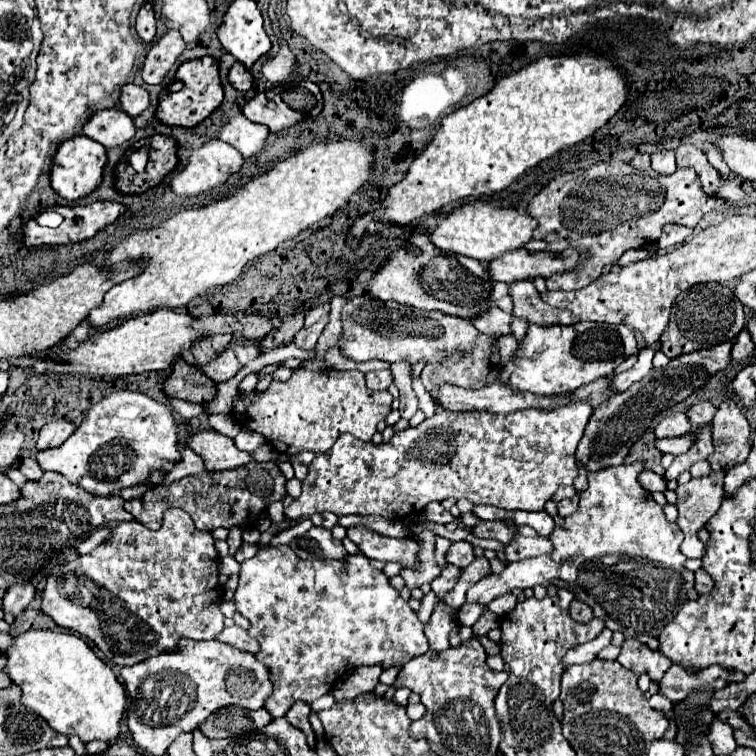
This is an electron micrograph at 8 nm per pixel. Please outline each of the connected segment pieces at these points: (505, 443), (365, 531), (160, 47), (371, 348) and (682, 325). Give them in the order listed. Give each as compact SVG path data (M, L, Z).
M570 401L570 405L558 409L522 409L514 413L490 413L490 411L438 411L424 419L418 427L408 427L388 443L374 445L364 443L354 435L340 435L334 447L326 453L318 453L308 465L308 477L302 481L302 493L286 509L284 517L298 519L300 515L314 515L330 511L342 515L380 515L386 519L398 519L412 513L420 513L428 503L442 503L448 497L470 499L474 505L494 505L506 511L540 511L544 503L556 493L558 487L572 485L578 475L576 469L576 445L582 439L584 427L592 415L588 401Z
M352 525L346 529L346 537L358 545L358 549L368 557L368 559L378 559L378 561L394 561L402 567L416 567L416 551L418 545L412 537L384 537L378 535L376 531L364 527L364 525Z
M168 29L164 37L160 37L148 51L144 67L142 67L142 79L144 83L162 83L166 73L176 63L178 55L184 51L186 43L182 41L180 33L174 29Z
M370 295L354 297L348 299L346 305L342 307L342 335L338 339L338 349L342 355L354 359L354 361L370 361L370 359L382 359L388 363L394 361L410 361L412 365L418 363L420 359L432 361L432 359L442 359L448 357L456 349L470 349L470 345L476 341L478 331L470 321L464 321L460 317L452 317L440 311L424 311L424 309L414 309L412 305L402 305L398 301L380 301Z
M702 283L680 293L670 307L670 323L660 337L662 353L666 357L678 357L710 345L734 341L746 323L744 305L734 297L734 291L722 283Z

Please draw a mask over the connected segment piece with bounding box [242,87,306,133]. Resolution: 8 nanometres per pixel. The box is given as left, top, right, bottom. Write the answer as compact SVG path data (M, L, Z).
M280 87L258 93L256 97L252 97L252 99L244 105L242 115L244 115L246 119L250 119L252 123L266 125L272 133L296 125L296 123L302 121L306 115L300 113L300 111L294 111L292 107L288 107L288 105L282 101L280 93L282 93Z

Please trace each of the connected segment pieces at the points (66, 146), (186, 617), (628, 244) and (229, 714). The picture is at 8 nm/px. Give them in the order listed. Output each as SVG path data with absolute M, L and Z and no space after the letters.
M84 135L70 137L70 139L62 141L54 153L52 169L50 169L50 185L60 197L64 197L68 201L82 199L100 185L104 165L106 165L106 147L104 145L94 143L90 137L84 137Z
M180 509L164 513L158 531L146 529L138 521L124 521L114 527L114 537L92 553L60 565L48 575L42 591L42 611L62 629L92 641L112 663L126 667L146 657L174 649L180 639L214 639L224 629L220 613L222 587L218 583L218 553L214 539L206 531L194 529L190 515Z
M602 161L588 169L580 169L580 171L566 173L566 175L552 179L528 203L528 215L538 221L534 239L546 241L548 243L546 249L554 253L562 253L570 245L578 249L588 249L590 259L580 261L572 271L564 271L564 273L546 277L546 287L548 289L566 289L566 291L586 287L598 279L604 265L618 261L624 251L656 243L664 225L678 223L686 227L696 227L696 223L702 217L702 205L706 203L706 199L708 195L704 193L700 185L700 177L696 175L692 167L678 167L672 175L658 175L654 169L636 169L624 161Z
M226 707L214 711L202 725L202 733L208 739L222 739L222 737L234 737L242 733L252 733L256 729L262 729L268 725L272 717L266 713L266 709L258 711L248 711L240 707Z

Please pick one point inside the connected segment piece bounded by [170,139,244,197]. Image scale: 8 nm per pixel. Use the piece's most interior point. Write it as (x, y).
(209, 166)

